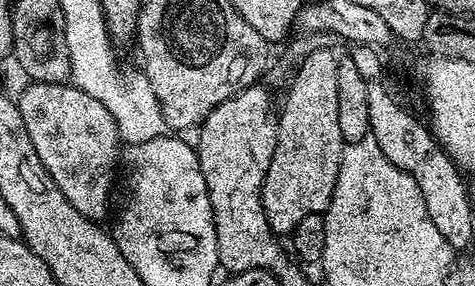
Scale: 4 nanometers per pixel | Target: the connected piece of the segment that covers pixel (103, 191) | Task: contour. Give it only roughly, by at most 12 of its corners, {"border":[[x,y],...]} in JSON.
{"border":[[69,82],[16,100],[37,156],[84,217],[102,221],[118,126]]}

